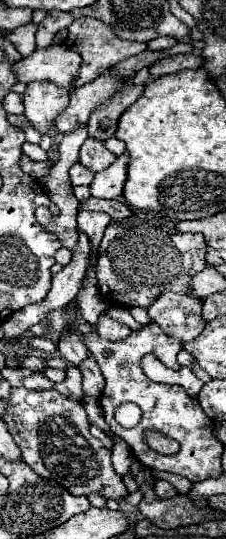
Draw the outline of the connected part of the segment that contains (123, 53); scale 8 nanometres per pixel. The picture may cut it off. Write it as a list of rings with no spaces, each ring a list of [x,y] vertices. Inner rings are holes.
[[[78,17],[68,27],[68,39],[64,41],[64,45],[70,47],[72,51],[76,51],[82,57],[80,73],[78,73],[78,79],[74,83],[76,87],[92,81],[102,71],[114,67],[116,63],[124,61],[126,57],[132,57],[132,55],[142,53],[148,47],[148,43],[144,43],[144,41],[124,41],[124,39],[116,37],[116,33],[112,33],[112,29],[108,29],[108,25],[104,25],[100,19],[94,19],[94,17]]]

